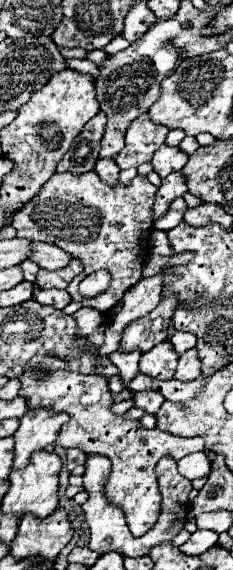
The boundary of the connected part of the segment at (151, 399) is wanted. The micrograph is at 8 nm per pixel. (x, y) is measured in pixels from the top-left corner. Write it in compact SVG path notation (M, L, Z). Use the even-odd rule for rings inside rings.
M140 391L134 395L134 401L136 401L136 407L154 415L162 407L164 397L158 391Z

